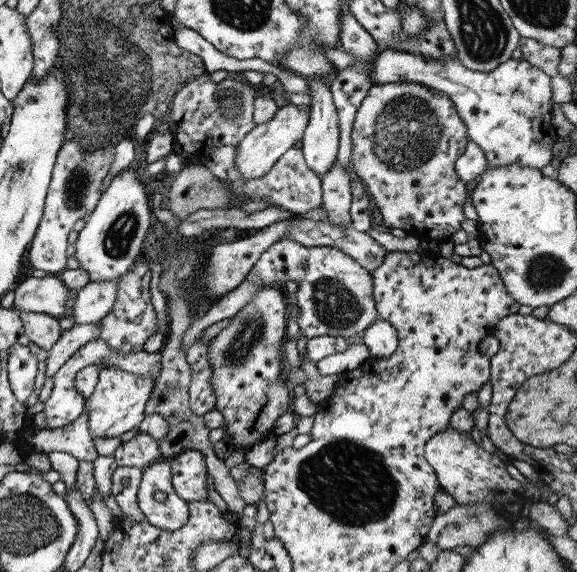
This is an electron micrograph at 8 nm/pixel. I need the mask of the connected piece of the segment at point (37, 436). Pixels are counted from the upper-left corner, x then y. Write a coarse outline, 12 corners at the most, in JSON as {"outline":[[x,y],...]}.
{"outline":[[87,412],[59,429],[33,428],[39,453],[64,451],[78,461],[99,456]]}

